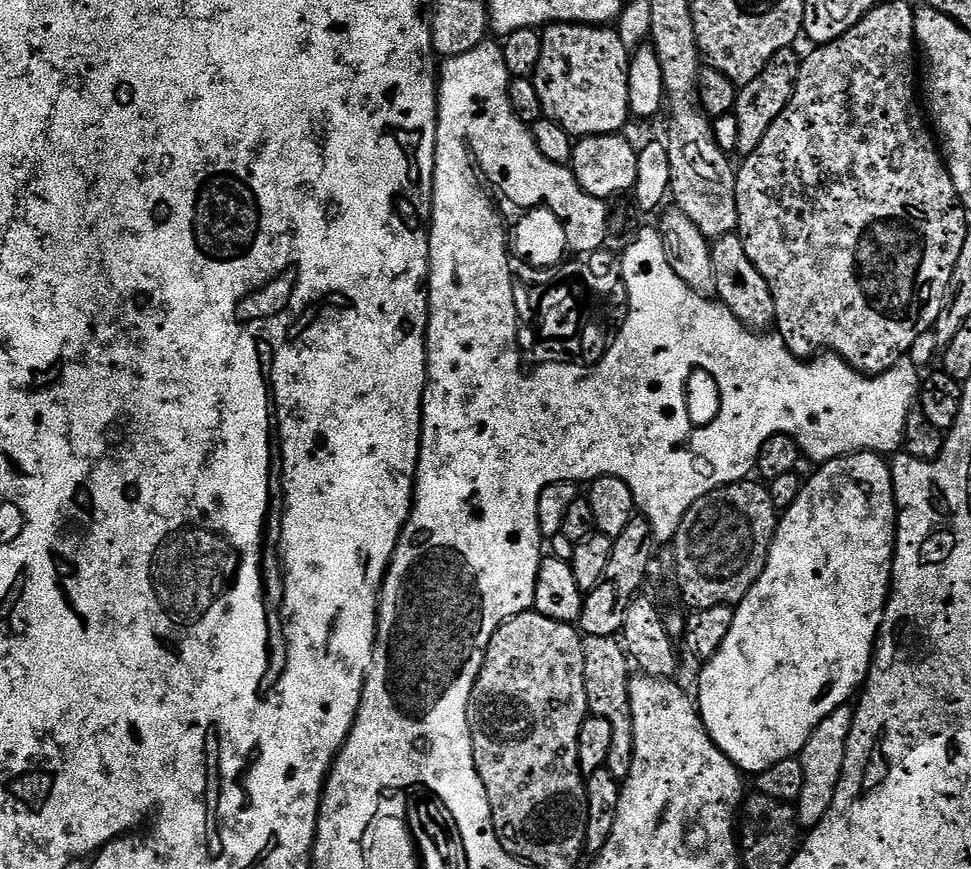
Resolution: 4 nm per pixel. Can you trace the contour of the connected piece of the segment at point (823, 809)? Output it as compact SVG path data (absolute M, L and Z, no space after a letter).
M845 706L834 710L826 719L810 734L806 746L800 751L799 761L802 766L802 774L806 774L806 783L802 785L802 794L794 807L799 823L805 829L811 830L822 822L823 816L830 810L834 796L841 791L840 775L846 767L846 746L852 729L853 709Z

